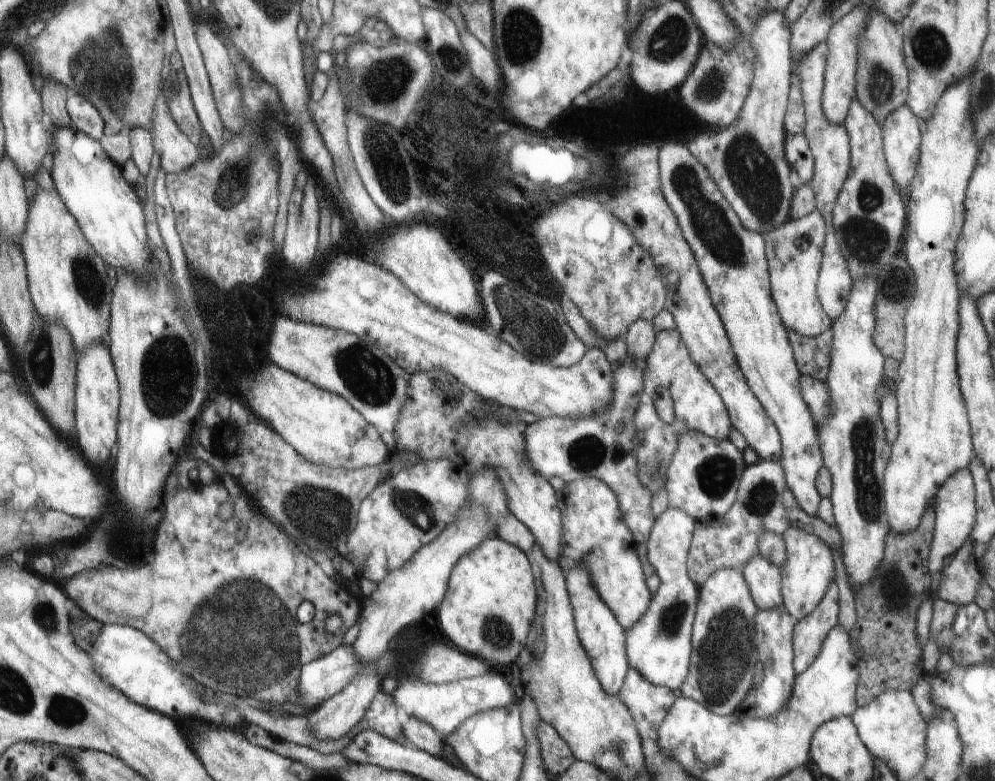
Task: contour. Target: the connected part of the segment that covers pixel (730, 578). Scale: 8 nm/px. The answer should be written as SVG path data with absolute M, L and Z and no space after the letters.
M741 568L717 570L699 586L697 614L691 634L693 650L689 672L681 684L685 698L693 698L719 716L729 716L739 710L739 704L753 690L753 668L761 664L757 650L753 650L755 612L757 604L749 592Z

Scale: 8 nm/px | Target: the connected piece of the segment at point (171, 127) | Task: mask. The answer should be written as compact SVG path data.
M161 92L155 108L153 118L153 136L155 136L155 148L161 154L163 170L167 174L177 174L189 166L193 166L199 158L199 146L187 136L179 122L175 120L171 108L169 108L169 96Z

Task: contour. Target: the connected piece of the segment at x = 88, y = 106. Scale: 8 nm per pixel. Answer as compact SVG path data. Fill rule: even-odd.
M71 94L69 100L69 112L73 116L73 124L79 126L83 132L89 132L95 138L103 138L105 136L105 124L107 118L105 114L101 114L101 108L93 104L91 98L87 98L85 94Z

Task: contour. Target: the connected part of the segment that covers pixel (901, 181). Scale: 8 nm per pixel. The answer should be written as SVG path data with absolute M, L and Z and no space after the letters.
M903 106L889 114L881 126L885 130L883 148L891 178L899 188L909 188L921 158L919 148L923 138L923 120Z

